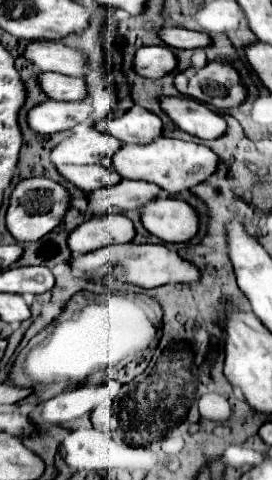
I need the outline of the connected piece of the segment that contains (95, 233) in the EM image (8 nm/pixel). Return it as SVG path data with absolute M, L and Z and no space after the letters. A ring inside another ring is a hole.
M106 214L102 218L92 218L78 226L70 238L68 246L74 252L86 254L104 246L114 244L132 244L136 236L136 228L132 220L124 214Z

